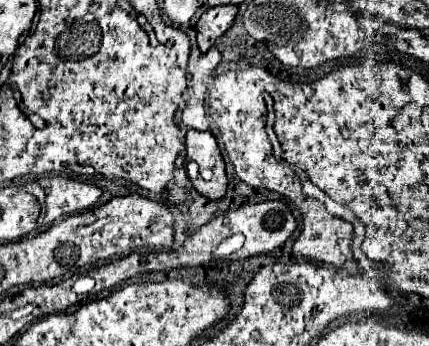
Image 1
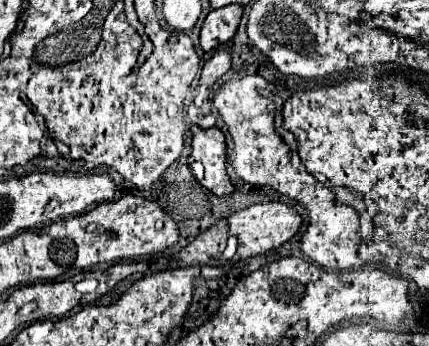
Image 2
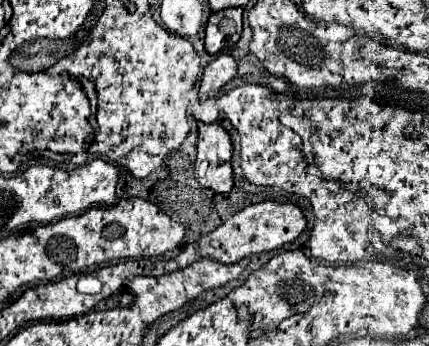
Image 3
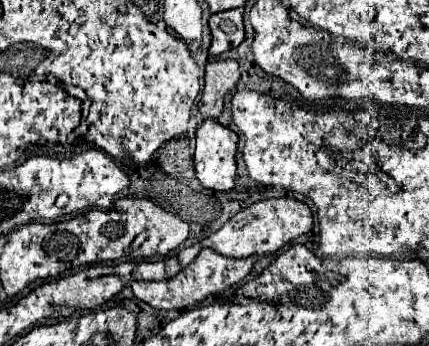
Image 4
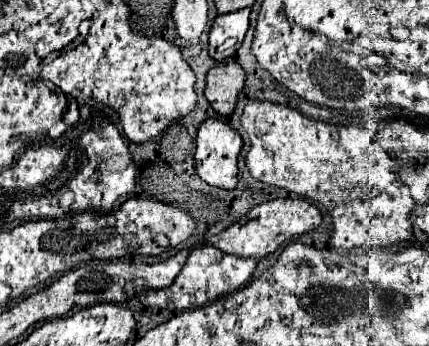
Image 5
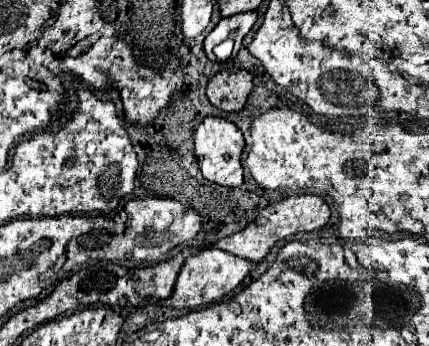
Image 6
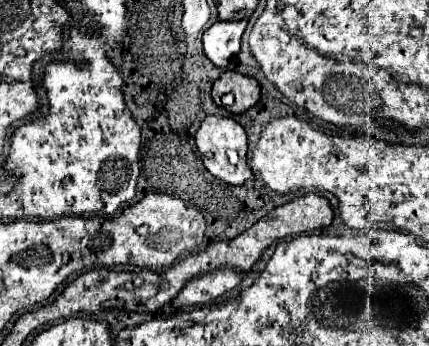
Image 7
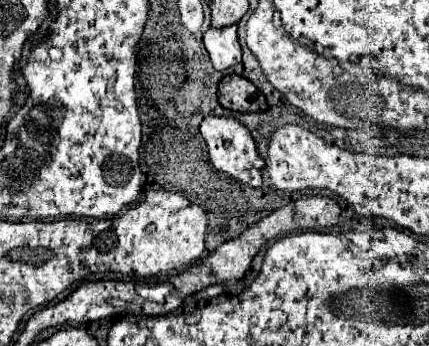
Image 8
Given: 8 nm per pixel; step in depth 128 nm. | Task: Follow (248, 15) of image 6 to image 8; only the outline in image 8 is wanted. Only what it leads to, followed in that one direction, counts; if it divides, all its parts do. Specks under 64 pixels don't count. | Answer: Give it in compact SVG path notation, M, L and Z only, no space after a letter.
M236 26L226 28L208 28L204 32L204 46L212 60L214 70L224 72L242 62L242 48L238 42Z

